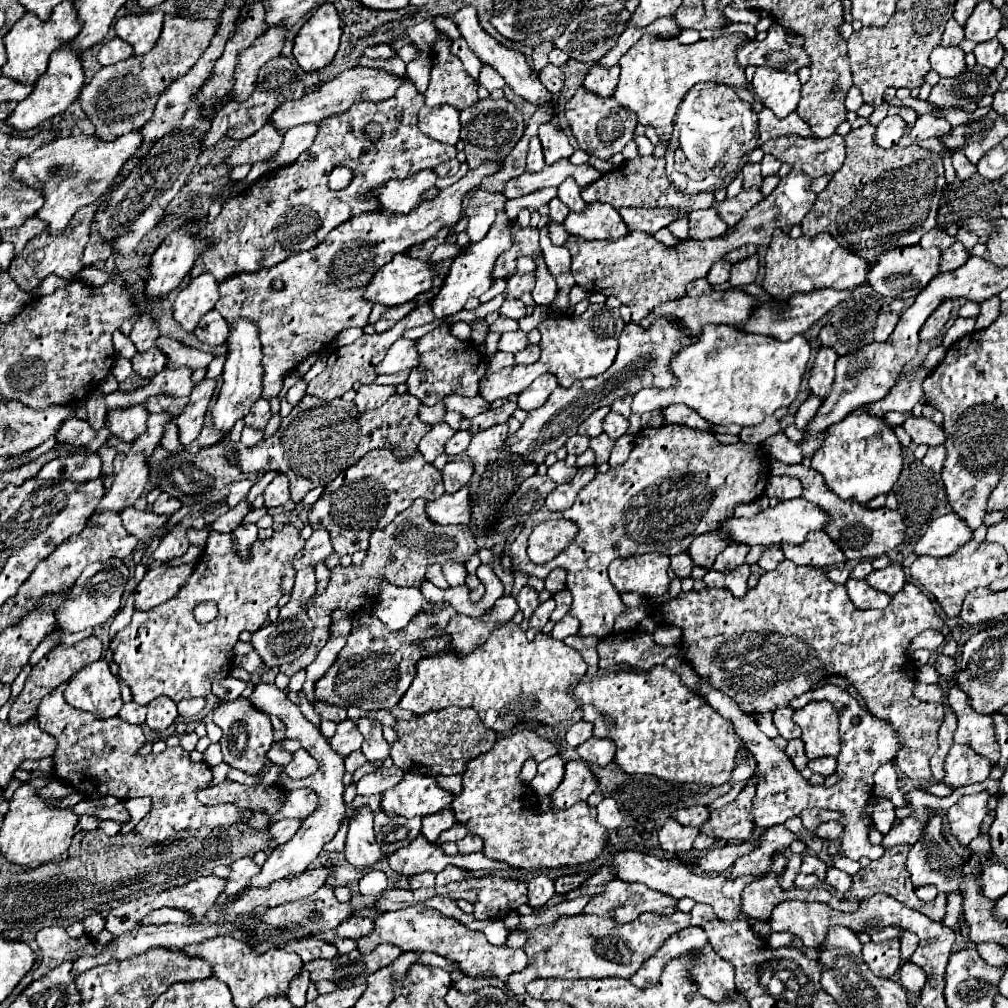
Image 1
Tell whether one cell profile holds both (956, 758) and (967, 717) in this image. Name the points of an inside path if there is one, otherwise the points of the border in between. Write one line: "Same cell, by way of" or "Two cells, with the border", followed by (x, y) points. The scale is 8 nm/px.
Two cells, with the border (954, 744), (969, 745), (969, 747), (972, 747), (978, 754), (987, 757), (987, 759), (989, 759), (989, 761), (993, 765)

